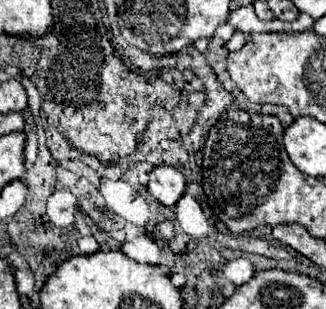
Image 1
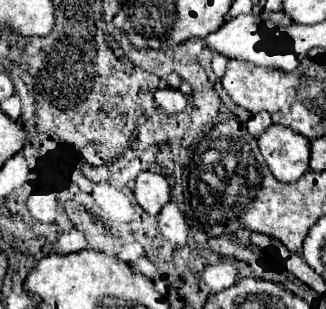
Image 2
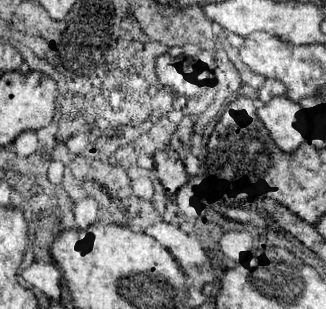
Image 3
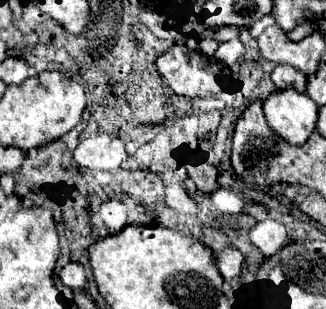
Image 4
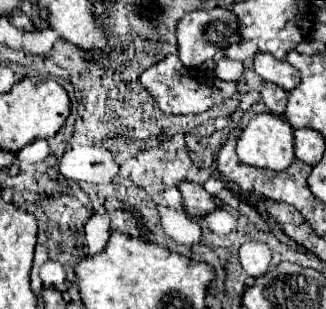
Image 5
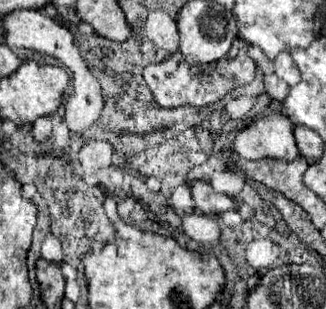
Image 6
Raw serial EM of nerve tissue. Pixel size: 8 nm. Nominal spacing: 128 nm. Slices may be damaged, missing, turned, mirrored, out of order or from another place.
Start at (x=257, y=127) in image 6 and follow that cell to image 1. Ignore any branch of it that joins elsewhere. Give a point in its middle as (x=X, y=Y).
(x=316, y=148)

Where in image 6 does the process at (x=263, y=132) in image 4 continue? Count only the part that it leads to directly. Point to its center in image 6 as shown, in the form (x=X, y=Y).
(x=285, y=178)

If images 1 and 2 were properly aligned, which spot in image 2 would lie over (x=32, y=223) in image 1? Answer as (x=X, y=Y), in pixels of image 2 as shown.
(x=8, y=217)

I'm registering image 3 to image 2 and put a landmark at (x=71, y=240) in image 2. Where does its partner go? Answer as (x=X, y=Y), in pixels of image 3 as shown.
(x=80, y=212)

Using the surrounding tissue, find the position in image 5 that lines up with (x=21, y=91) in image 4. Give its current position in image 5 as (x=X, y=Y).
(x=6, y=100)

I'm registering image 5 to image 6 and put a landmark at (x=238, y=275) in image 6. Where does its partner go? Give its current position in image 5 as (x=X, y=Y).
(x=241, y=279)

